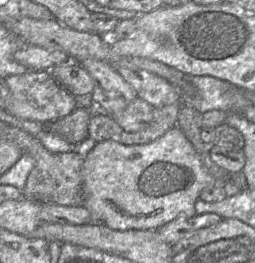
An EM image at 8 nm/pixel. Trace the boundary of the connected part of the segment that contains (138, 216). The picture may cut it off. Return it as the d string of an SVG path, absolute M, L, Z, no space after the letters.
M178 127L143 145L97 142L84 156L82 178L82 205L90 212L92 223L118 231L155 231L176 218L193 217L200 193L215 181Z

